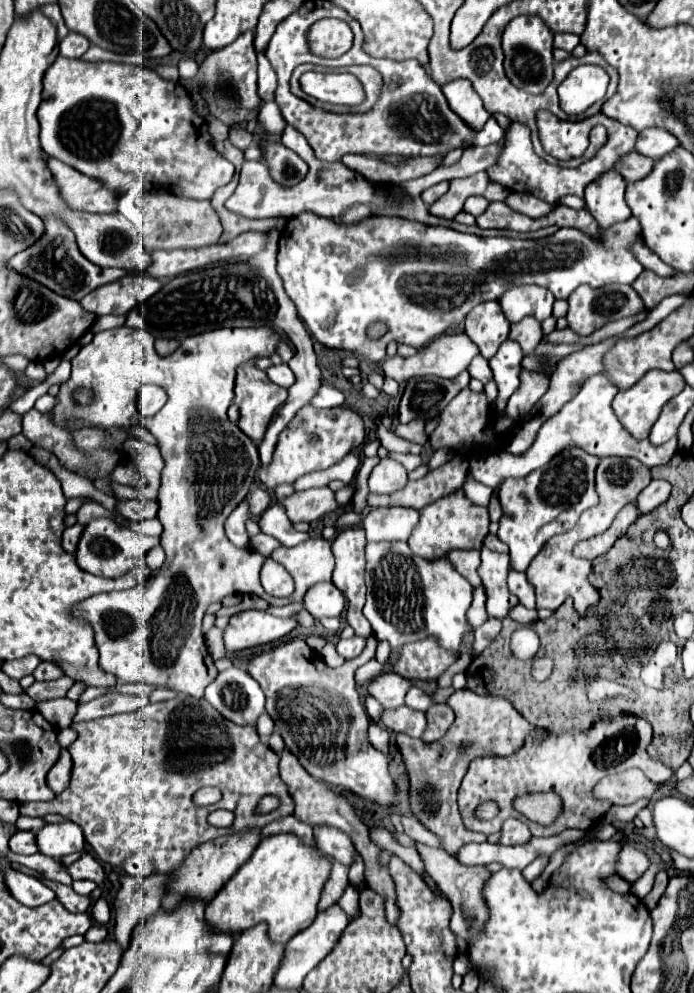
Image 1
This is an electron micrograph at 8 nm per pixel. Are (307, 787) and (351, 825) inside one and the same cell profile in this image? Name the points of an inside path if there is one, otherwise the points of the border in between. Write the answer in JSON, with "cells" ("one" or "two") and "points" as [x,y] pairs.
{"cells":"one","points":[[346,814]]}

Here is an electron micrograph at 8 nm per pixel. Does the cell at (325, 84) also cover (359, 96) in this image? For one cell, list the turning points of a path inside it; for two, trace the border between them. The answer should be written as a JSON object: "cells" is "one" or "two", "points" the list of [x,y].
{"cells":"one","points":[[328,85]]}

